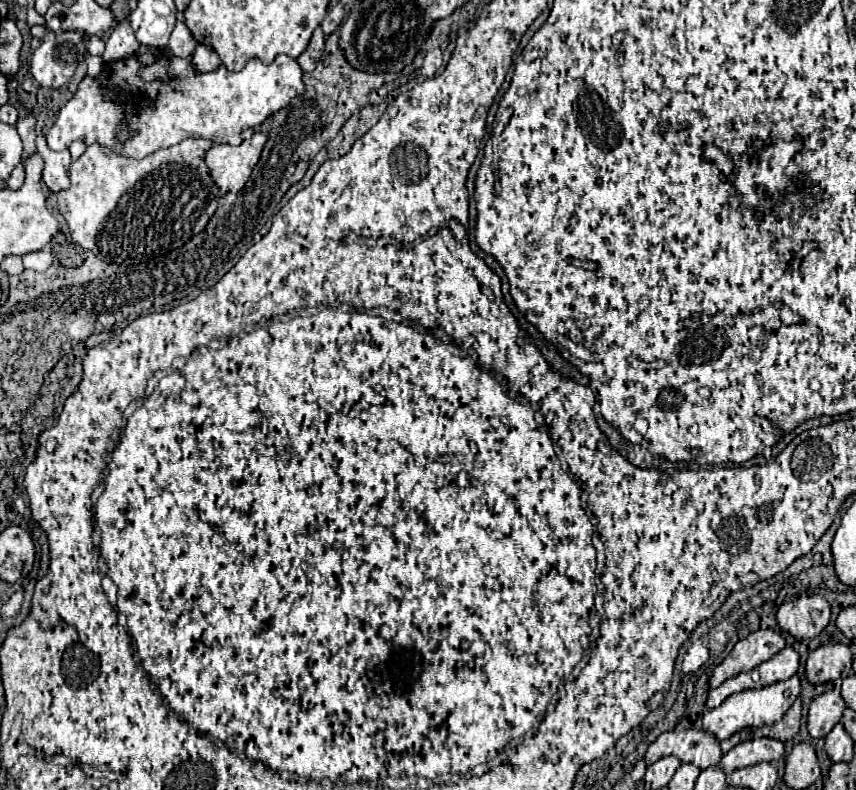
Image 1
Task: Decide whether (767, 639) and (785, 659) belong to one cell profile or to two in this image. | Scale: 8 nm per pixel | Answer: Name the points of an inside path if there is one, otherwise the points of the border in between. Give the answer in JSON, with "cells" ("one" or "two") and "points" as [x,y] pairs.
{"cells":"two","points":[[743,672],[750,672],[750,670],[760,666],[762,662],[766,662],[766,660],[775,656],[787,646]]}

